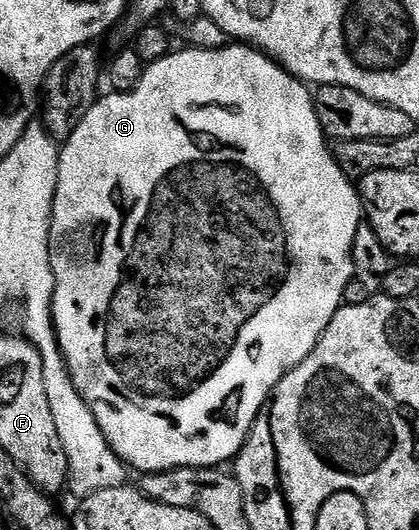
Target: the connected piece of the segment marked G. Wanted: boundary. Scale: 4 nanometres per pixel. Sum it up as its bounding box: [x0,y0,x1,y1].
[49,45,363,473]

